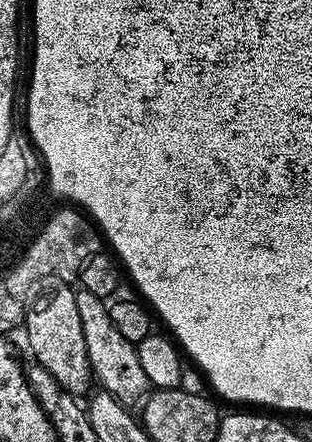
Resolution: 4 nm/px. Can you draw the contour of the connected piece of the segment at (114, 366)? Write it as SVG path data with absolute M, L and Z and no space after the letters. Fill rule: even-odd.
M82 289L76 290L75 296L77 313L81 317L81 329L85 332L85 349L89 349L92 376L99 383L98 386L117 397L117 401L125 405L135 402L138 404L148 394L149 384L145 369L141 369L141 361L137 361L135 344L125 341L125 337L121 337L121 333L113 329L113 320L109 318L108 304L104 300L93 297L93 293Z

